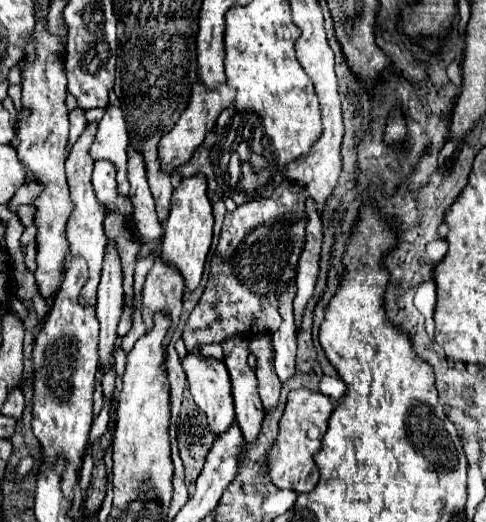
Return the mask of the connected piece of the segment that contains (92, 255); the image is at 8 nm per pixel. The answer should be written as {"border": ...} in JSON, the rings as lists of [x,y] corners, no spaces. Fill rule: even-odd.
{"border":[[[89,122],[87,128],[83,130],[83,134],[79,136],[79,140],[73,144],[73,148],[69,152],[69,158],[67,158],[67,180],[69,180],[71,200],[75,202],[75,212],[71,214],[71,218],[67,222],[67,240],[71,244],[71,256],[83,256],[89,264],[89,280],[83,286],[83,292],[81,292],[81,300],[87,306],[95,306],[95,302],[97,302],[97,284],[99,284],[99,278],[101,278],[103,252],[105,252],[105,244],[107,244],[107,236],[103,232],[105,210],[103,210],[103,204],[97,200],[93,184],[91,184],[93,158],[89,156],[89,148],[93,144],[95,130],[97,130],[97,124]]]}

